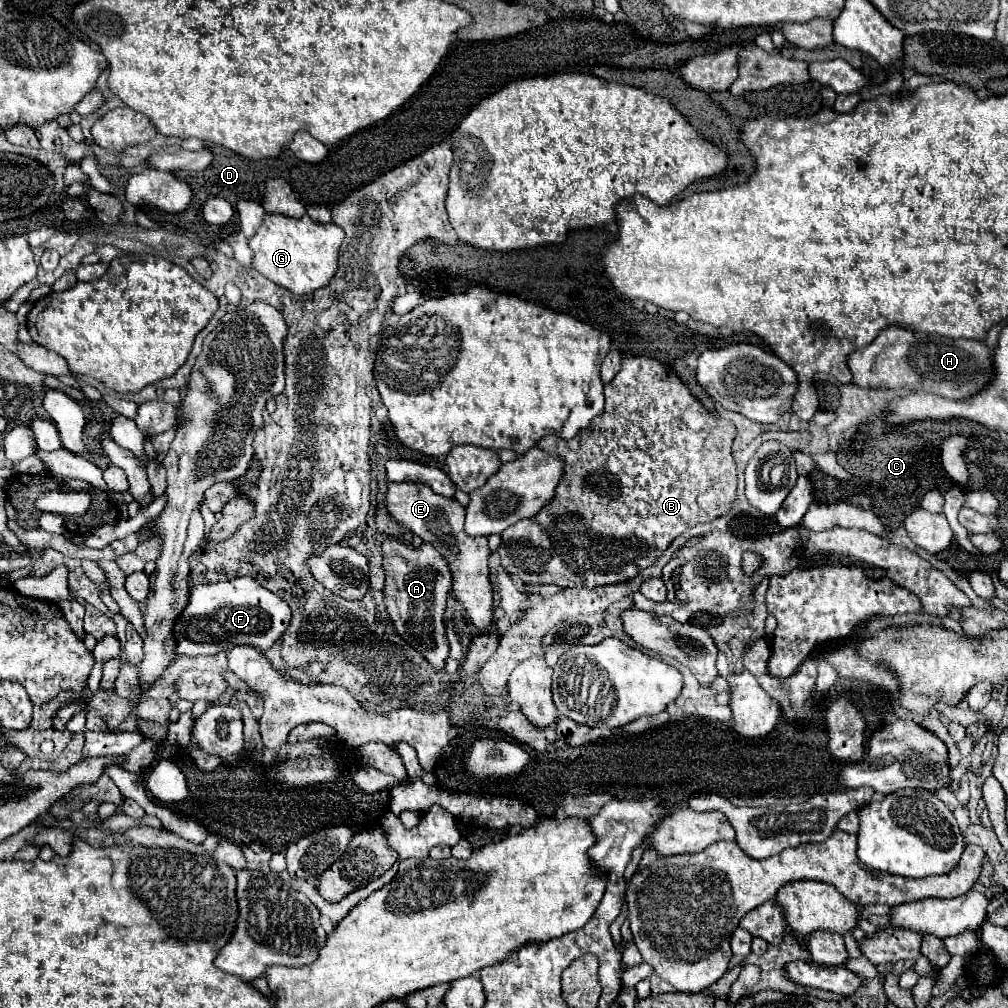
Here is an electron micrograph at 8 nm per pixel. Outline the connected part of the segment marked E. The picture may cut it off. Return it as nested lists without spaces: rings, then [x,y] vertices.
[[[388,483],[386,491],[386,509],[388,515],[406,525],[414,535],[422,537],[426,543],[434,545],[440,555],[450,563],[452,571],[452,589],[450,595],[466,609],[472,625],[486,633],[494,625],[494,591],[490,583],[488,559],[492,555],[486,537],[470,537],[464,531],[464,507],[458,501],[444,499],[434,493],[424,483]]]

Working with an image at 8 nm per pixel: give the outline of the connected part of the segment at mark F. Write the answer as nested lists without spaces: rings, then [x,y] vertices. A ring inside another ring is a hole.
[[[236,577],[212,585],[200,583],[190,589],[186,611],[182,611],[178,623],[174,623],[176,653],[188,657],[218,655],[236,645],[252,645],[264,653],[286,631],[290,617],[286,601],[258,585],[252,577]]]

